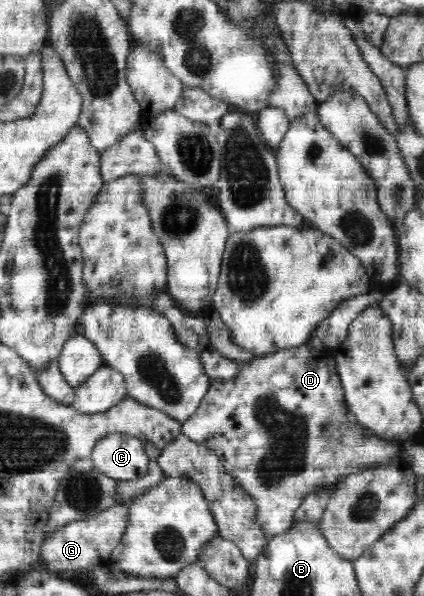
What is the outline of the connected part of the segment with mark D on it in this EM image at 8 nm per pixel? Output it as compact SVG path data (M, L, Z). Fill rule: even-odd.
M304 344L240 363L234 380L212 380L198 410L182 423L182 430L188 438L218 455L226 473L238 479L238 485L252 495L258 507L257 524L269 538L278 538L294 526L296 510L307 494L350 474L398 458L402 452L402 447L394 444L394 440L362 433L354 420L344 398L344 387L331 349Z

